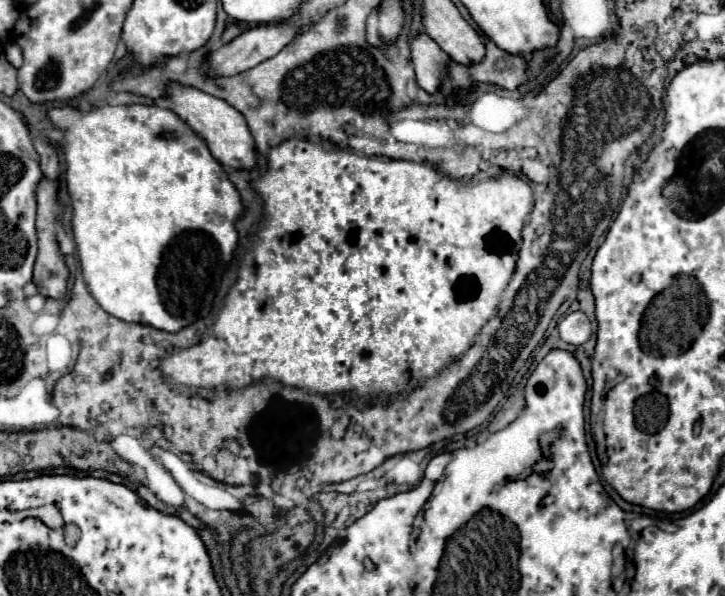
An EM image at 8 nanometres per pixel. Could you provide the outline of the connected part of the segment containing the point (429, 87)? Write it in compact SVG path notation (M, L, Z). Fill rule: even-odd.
M419 34L417 38L411 40L411 52L413 52L417 84L425 92L435 94L445 82L445 70L449 64L447 54L427 34Z

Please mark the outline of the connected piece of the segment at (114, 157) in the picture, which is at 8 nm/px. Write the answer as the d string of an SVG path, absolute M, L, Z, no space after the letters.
M131 104L131 106L101 106L93 108L89 112L79 112L69 106L65 108L53 108L49 110L49 118L53 124L59 126L65 134L65 160L67 160L67 190L73 202L73 234L81 258L81 268L85 272L85 284L93 298L99 302L99 306L123 320L123 322L135 322L135 324L149 324L151 328L165 330L165 332L179 332L199 318L205 318L211 314L213 308L213 296L219 290L223 272L233 262L233 252L239 244L239 232L237 232L237 220L243 216L245 206L241 202L241 196L233 182L227 178L227 172L223 166L211 156L205 140L191 130L191 126L181 120L175 112L159 108L159 106L143 106L143 104Z

